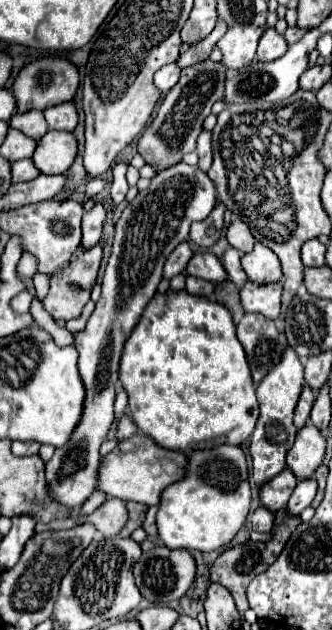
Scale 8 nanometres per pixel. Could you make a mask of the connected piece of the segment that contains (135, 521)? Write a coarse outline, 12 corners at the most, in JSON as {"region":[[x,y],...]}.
{"region":[[127,502],[129,522],[121,536],[127,538],[145,520],[145,504]]}

